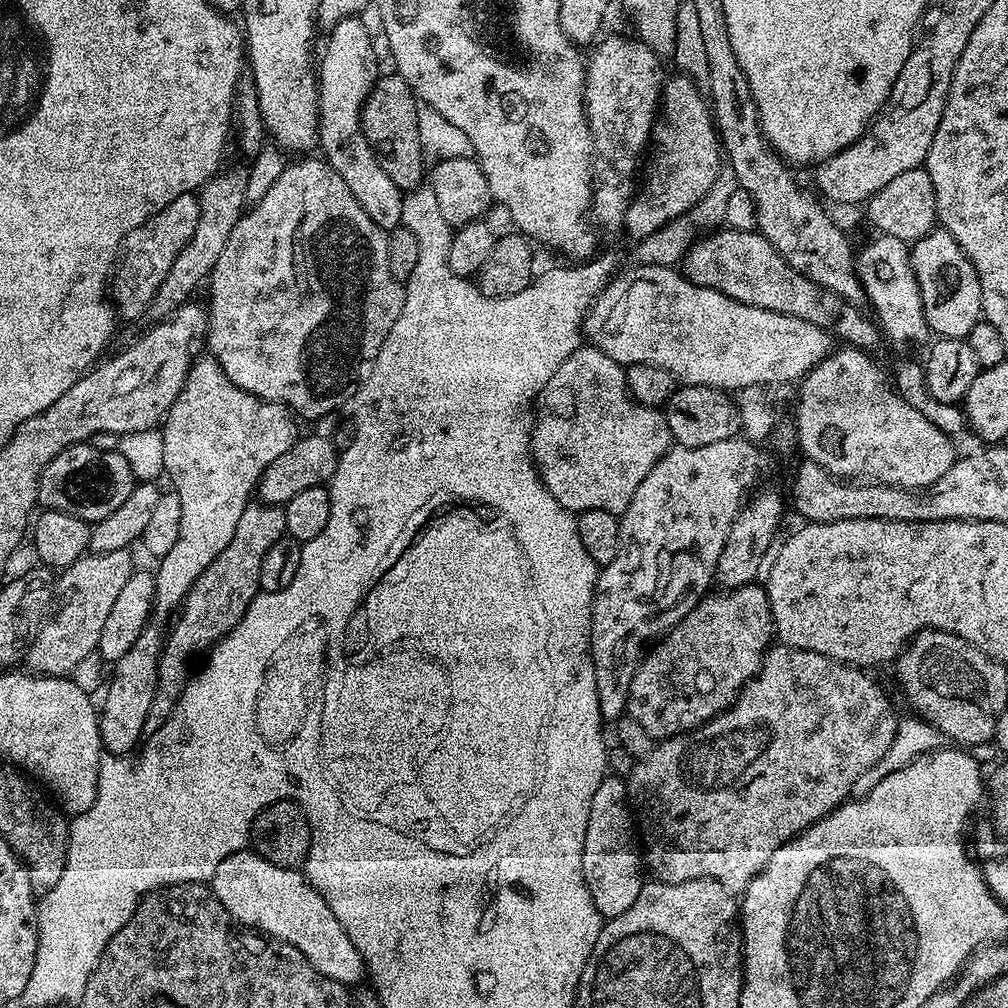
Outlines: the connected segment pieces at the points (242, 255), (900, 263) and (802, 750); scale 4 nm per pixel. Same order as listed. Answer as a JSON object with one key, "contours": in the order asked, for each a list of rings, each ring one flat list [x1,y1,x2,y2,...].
{"contours":[[[300,158,297,162,289,163,282,175,266,190,257,204,251,205,241,216,240,220,230,230,230,238,226,238,226,246,222,254,218,254,218,262,212,268,208,288,208,330,206,333,206,348,216,361,222,366,226,378,234,382,242,390,254,394,263,400,269,400,275,404,283,404,297,417,305,416,309,422,319,420,321,416,331,416,338,413,344,403,356,395,360,384,368,376,372,369,372,363,376,361,377,354,382,350,382,342,386,342,386,334,390,334,390,326,398,322,398,314,402,314,402,302,404,301,404,284,390,274,390,262,386,262,386,242,388,237,385,229,370,222,370,214,358,206,358,198,350,194,346,182,342,182,342,175,336,173,327,160,317,158]],[[880,234,875,238,877,240,870,241,864,249,859,249,855,257,856,273,864,284,867,303,876,307,875,319,887,339,889,336,892,340,909,340,912,344,923,345,929,339,930,329,924,317,909,245,893,236]],[[777,643,764,653,764,663,760,665,759,673,740,691,731,708,719,712,713,720,708,720,700,728,655,741,648,753,637,759,632,773,626,777,628,802,642,837,642,856,646,861,647,871,651,875,653,872,657,881,666,884,681,884,687,880,716,880,727,892,740,894,764,869,766,862,770,862,774,850,835,812,849,799,848,791,851,790,852,783,859,776,863,777,869,768,873,768,882,758,882,754,890,750,890,742,894,742,898,712,892,709,892,704,884,697,883,690,868,676,871,675,850,664,831,660,810,650,790,648,786,644]]]}

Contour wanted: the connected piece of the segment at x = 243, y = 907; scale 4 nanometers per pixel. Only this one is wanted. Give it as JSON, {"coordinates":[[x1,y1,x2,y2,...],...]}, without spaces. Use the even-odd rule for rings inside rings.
{"coordinates":[[245,850,230,854,220,863,218,870,214,870,210,887,220,905,238,923,302,950,318,974,326,974,326,978,345,986,365,979,362,954,358,954,354,942,342,930,342,922,334,918,334,910,326,906,322,894,309,884,303,871,274,866,274,862,266,862,257,852]]}

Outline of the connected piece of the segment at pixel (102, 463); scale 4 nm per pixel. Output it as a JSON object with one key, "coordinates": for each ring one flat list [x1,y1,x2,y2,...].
{"coordinates":[[81,442,62,449,44,467,36,485,36,498,41,509,74,514,79,520,95,522,106,518,106,514,114,514,130,498,137,483,130,464,120,452,94,450,91,443]]}

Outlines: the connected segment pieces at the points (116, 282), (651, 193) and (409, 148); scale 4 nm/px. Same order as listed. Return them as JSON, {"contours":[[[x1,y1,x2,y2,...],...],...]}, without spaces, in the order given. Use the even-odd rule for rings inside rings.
{"contours":[[[183,192,174,202,170,202,158,214,154,214,142,226,132,231,123,242,110,280,110,296,121,317,136,320,143,317,151,304,154,294,174,266,174,260,190,242,194,226,198,226,200,201,193,193]],[[683,74,672,75,665,81,661,92,661,102,657,111,657,118,652,126,650,137,650,162,646,170,646,186,644,192,635,193,628,203,626,218,624,219,625,233,629,233,634,240,641,240,652,233,656,233,662,226,688,211,705,196,710,186,717,178,718,170,722,167,722,145,716,130,714,114,707,97,702,96,701,87]],[[398,74,381,75,361,110,361,126,366,142,378,158,378,166,402,190,415,190,425,183,426,153,420,140,420,108,418,97]]]}

